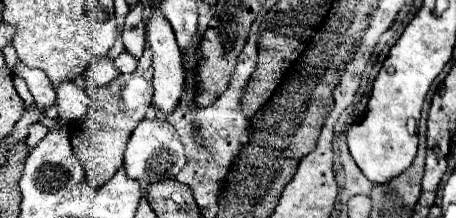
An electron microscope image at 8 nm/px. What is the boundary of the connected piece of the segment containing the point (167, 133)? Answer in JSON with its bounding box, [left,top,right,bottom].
[124,118,184,184]

